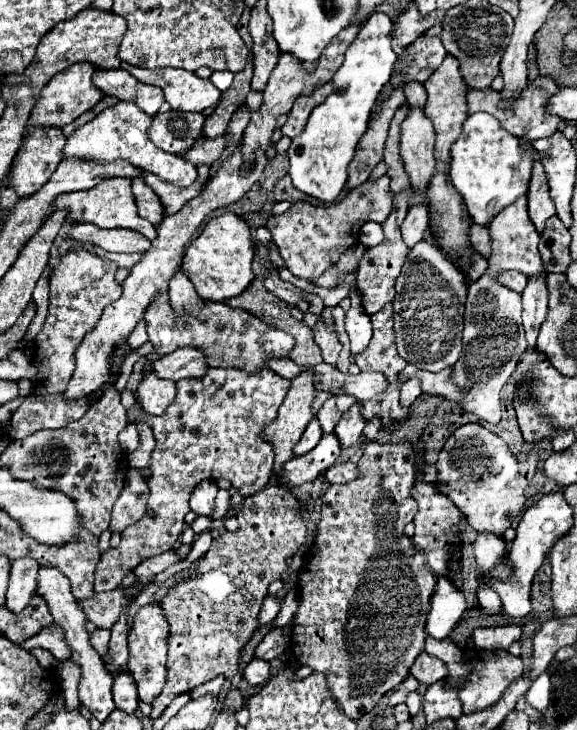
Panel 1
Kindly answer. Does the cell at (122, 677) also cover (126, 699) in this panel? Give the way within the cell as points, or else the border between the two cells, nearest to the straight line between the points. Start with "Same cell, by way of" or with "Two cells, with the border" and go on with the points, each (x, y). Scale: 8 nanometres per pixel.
Same cell, by way of (122, 688)

